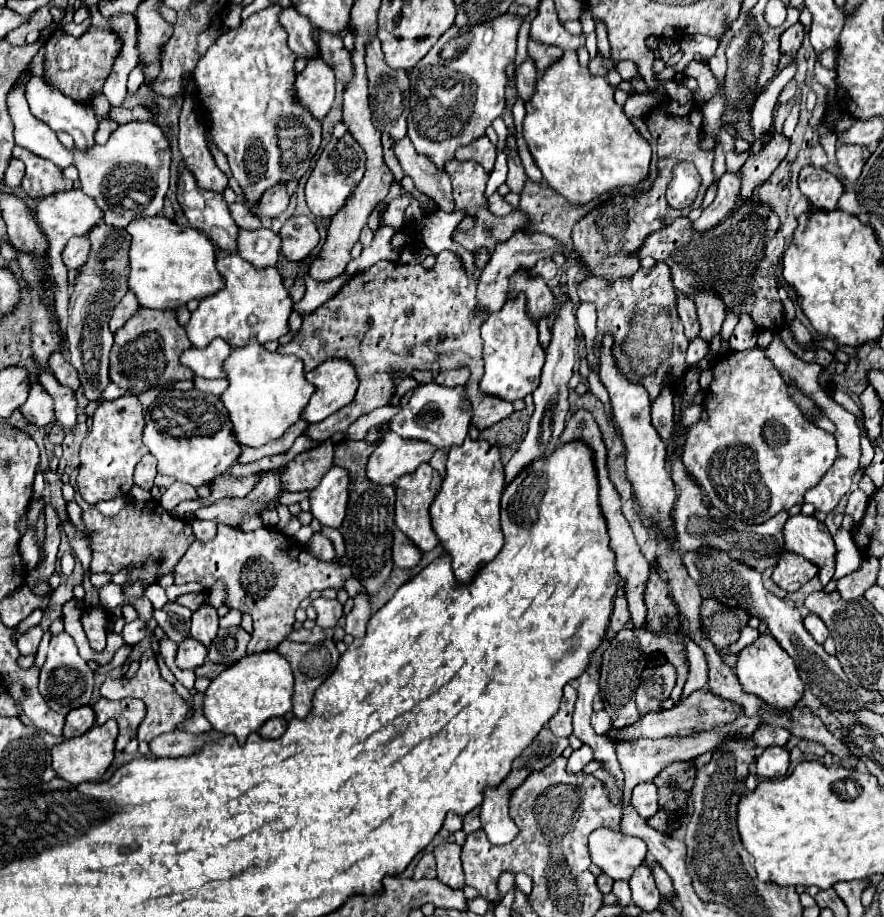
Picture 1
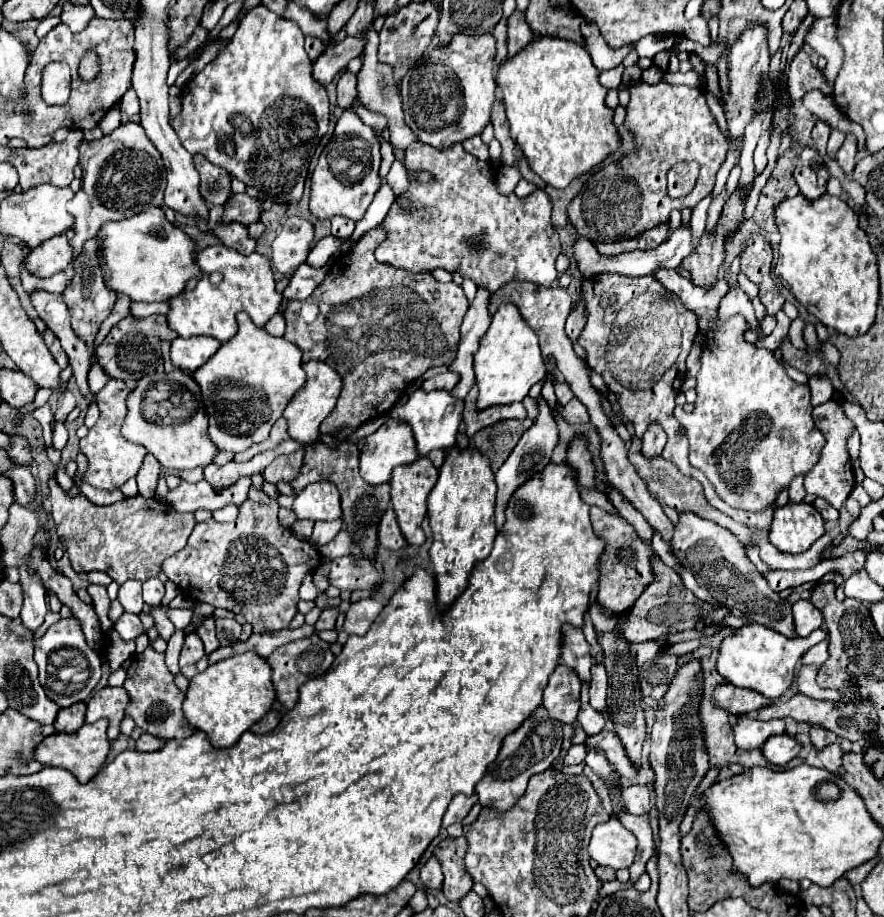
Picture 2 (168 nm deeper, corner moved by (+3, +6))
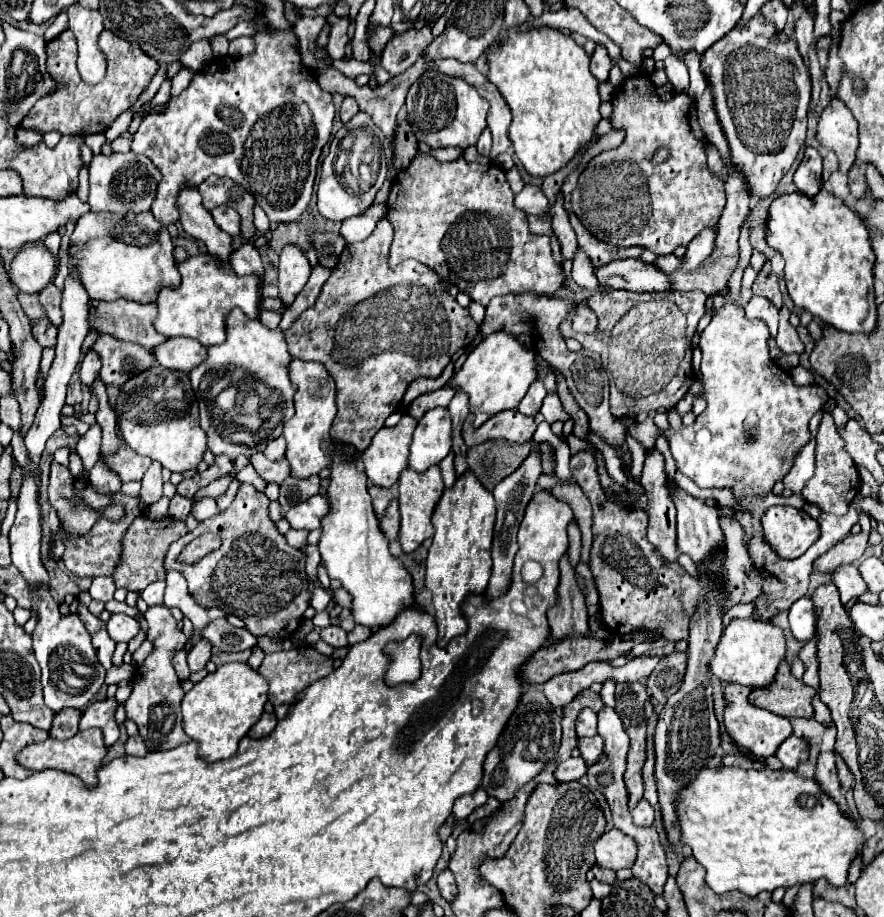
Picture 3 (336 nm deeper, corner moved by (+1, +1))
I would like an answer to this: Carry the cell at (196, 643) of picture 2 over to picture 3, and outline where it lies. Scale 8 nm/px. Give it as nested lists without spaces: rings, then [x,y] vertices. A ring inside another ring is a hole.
[[[198,640],[194,644],[194,648],[188,652],[188,666],[190,666],[190,672],[198,672],[206,666],[206,662],[210,660],[210,654],[212,654],[212,644],[208,640]]]

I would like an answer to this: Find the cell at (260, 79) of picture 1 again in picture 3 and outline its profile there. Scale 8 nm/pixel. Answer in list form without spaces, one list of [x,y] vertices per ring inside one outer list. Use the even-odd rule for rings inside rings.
[[[264,12],[254,18],[254,24],[258,30],[252,36],[256,44],[252,54],[242,58],[226,56],[210,62],[180,96],[170,98],[164,114],[148,114],[132,136],[132,152],[146,154],[162,172],[160,188],[152,202],[152,214],[164,226],[178,222],[176,196],[180,184],[190,182],[198,186],[212,174],[232,178],[246,188],[272,222],[294,222],[308,208],[318,156],[332,132],[332,94],[322,90],[316,82],[316,74],[304,66],[298,52],[298,38],[292,30],[274,28]]]

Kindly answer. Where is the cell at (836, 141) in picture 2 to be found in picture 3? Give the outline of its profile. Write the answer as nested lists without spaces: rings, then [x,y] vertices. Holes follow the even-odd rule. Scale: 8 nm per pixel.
[[[828,152],[828,154],[826,154],[826,158],[824,158],[824,172],[822,172],[822,180],[826,182],[826,180],[828,180],[828,176],[830,176],[834,170],[838,170],[836,154],[834,154],[834,152]]]

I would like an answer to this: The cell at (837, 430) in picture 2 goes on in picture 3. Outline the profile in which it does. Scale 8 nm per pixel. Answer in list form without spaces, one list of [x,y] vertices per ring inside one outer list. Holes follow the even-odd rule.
[[[824,412],[824,418],[816,432],[816,472],[814,472],[814,478],[808,480],[808,484],[804,486],[802,496],[806,502],[820,506],[824,512],[844,516],[848,512],[850,502],[856,498],[858,490],[860,490],[858,468],[856,464],[852,464],[852,458],[844,448],[844,440],[836,430],[832,414]]]

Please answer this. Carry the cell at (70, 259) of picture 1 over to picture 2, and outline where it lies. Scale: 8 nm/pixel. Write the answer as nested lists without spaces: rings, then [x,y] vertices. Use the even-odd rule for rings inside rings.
[[[56,235],[40,243],[38,247],[30,249],[24,259],[24,267],[28,273],[36,277],[52,277],[58,271],[64,271],[66,265],[72,261],[72,247],[66,235]]]

